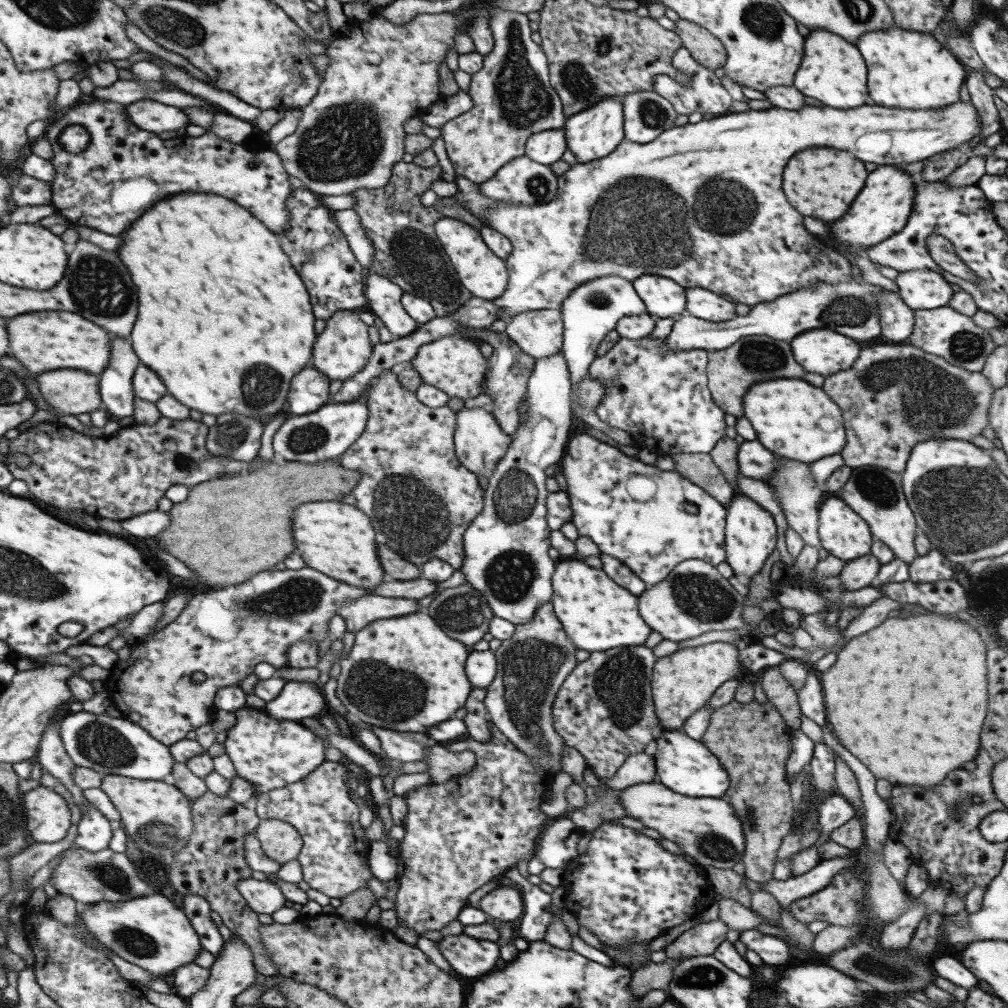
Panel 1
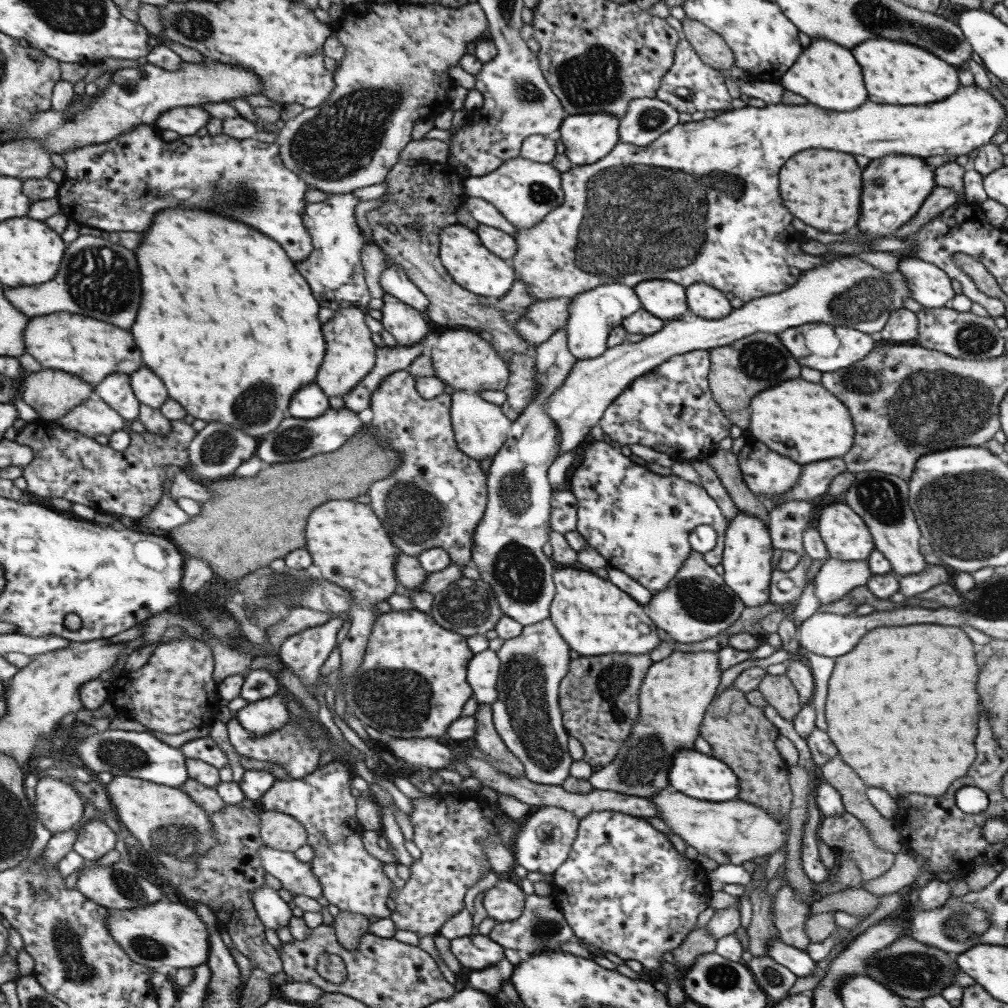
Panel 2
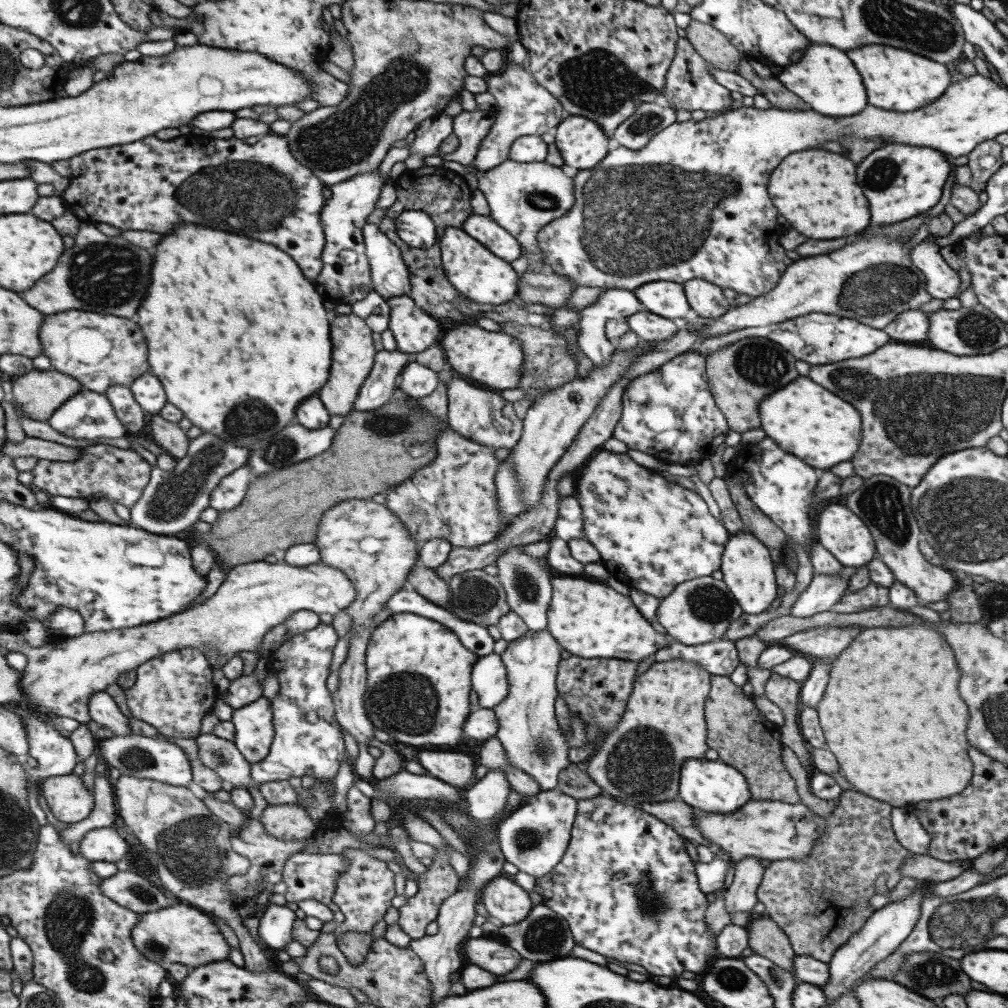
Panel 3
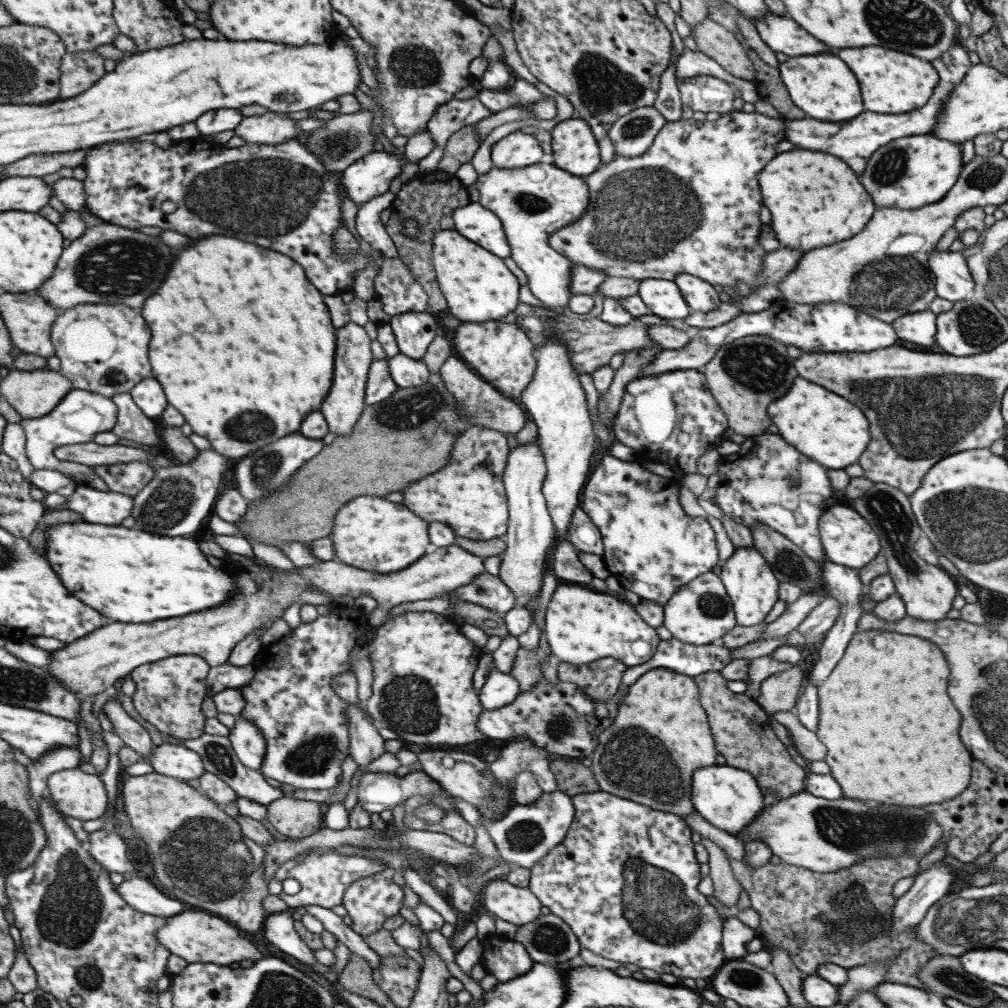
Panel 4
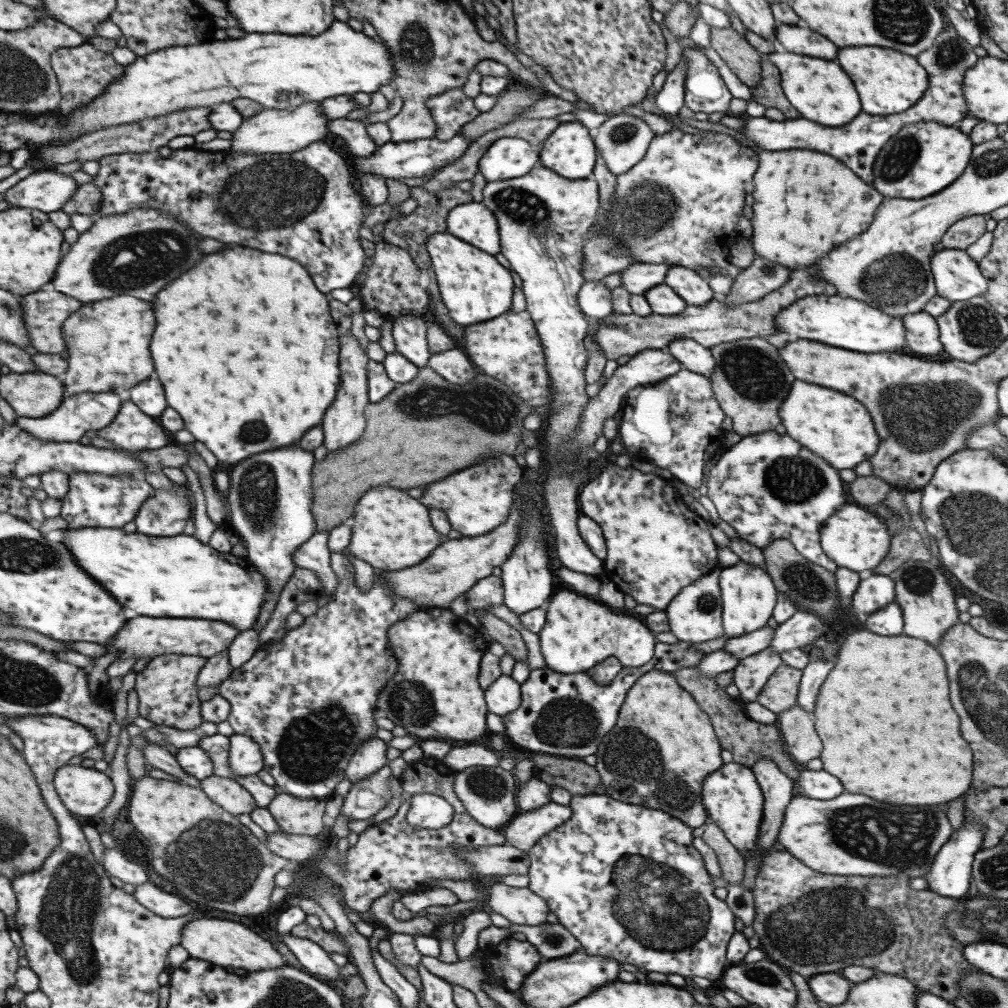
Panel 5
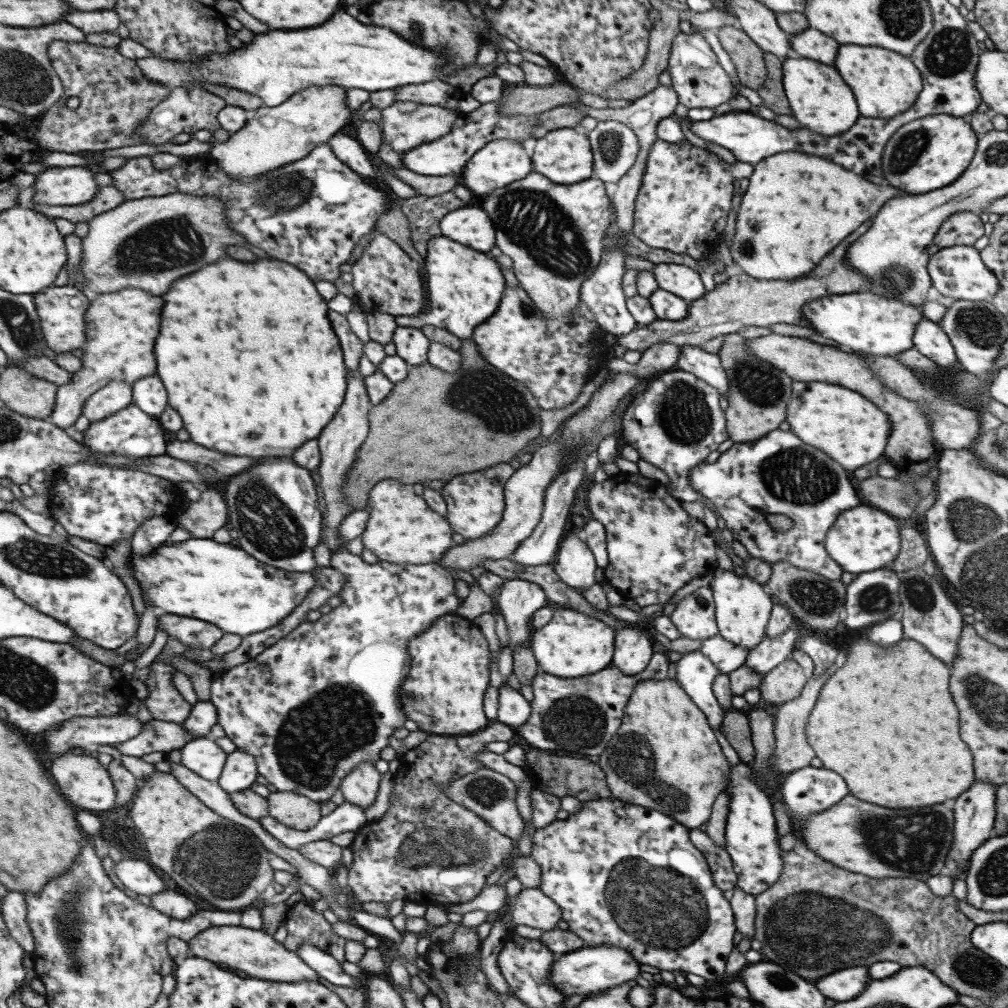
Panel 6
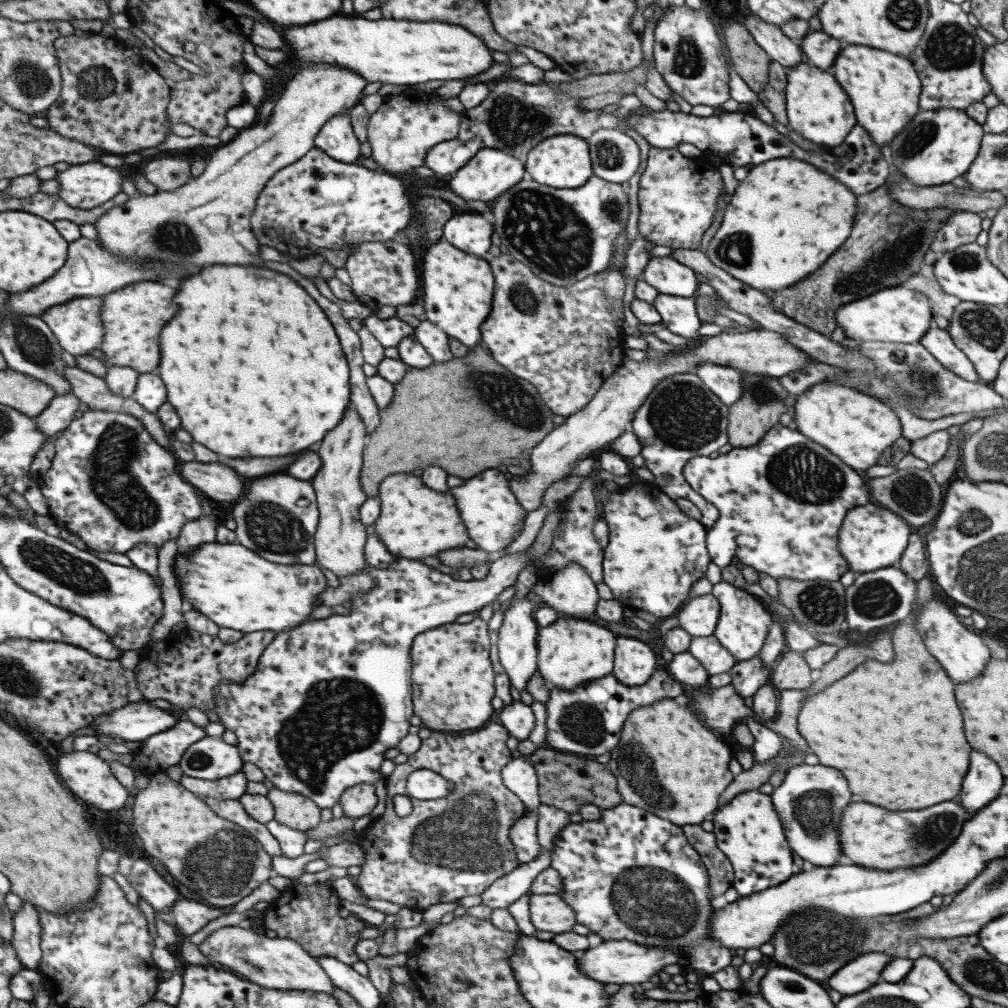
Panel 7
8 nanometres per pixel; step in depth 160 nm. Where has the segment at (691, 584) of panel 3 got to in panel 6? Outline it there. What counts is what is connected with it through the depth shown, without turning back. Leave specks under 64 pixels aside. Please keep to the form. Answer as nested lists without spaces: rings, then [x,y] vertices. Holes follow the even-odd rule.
[[[709,586],[697,588],[666,613],[681,637],[701,641],[718,634],[713,616],[713,591]]]

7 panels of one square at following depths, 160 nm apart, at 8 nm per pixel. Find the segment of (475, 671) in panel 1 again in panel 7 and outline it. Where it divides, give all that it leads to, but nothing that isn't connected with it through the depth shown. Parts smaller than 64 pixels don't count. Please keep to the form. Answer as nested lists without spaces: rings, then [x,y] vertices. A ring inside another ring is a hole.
[[[519,699],[512,700],[507,706],[496,712],[496,718],[507,729],[507,732],[518,741],[529,738],[535,719],[529,705]]]

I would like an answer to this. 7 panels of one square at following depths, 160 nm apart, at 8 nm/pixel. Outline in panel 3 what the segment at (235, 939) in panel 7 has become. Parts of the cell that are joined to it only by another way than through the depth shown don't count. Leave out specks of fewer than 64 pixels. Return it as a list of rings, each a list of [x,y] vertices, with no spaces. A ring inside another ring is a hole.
[[[175,904],[175,906],[140,914],[137,922],[130,929],[131,941],[135,949],[147,960],[153,961],[164,969],[168,964],[183,964],[198,968],[200,965],[227,959],[230,950],[213,924],[213,917],[189,904],[187,906]]]

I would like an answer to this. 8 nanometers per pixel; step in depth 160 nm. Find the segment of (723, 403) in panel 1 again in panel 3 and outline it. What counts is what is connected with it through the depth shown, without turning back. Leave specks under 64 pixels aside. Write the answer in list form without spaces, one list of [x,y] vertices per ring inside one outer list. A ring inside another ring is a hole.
[[[747,337],[709,354],[705,360],[706,380],[716,407],[723,413],[729,430],[740,434],[759,426],[757,404],[767,394],[797,378],[791,354],[769,339]],[[789,358],[789,370],[787,370]]]

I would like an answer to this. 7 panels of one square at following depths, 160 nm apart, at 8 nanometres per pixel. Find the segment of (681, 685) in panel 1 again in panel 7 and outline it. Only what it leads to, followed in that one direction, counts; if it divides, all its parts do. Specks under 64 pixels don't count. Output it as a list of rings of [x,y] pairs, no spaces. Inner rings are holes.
[[[682,697],[659,699],[650,705],[631,710],[623,723],[616,747],[609,751],[604,767],[615,777],[621,802],[668,820],[676,826],[700,825],[710,818],[719,804],[719,796],[731,782],[727,764],[733,757],[730,749],[692,713]]]

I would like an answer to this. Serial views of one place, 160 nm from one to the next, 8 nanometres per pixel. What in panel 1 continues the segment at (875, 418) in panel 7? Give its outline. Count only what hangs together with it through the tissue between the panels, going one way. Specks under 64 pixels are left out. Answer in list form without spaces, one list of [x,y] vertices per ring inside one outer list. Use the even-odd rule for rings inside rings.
[[[765,380],[765,382],[753,384],[749,392],[743,394],[743,416],[751,422],[757,434],[757,440],[761,444],[767,450],[785,458],[793,458],[793,460],[801,460],[809,464],[809,462],[815,462],[817,458],[837,454],[845,444],[839,408],[835,406],[835,402],[831,402],[831,398],[827,398],[827,394],[823,394],[819,388],[803,380]]]

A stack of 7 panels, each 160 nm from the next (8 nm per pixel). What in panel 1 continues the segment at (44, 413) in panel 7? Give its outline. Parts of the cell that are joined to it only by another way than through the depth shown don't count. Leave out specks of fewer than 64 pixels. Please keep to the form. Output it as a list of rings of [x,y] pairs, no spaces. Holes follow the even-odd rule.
[[[31,312],[9,318],[7,340],[13,358],[21,362],[21,366],[31,374],[57,368],[73,368],[93,373],[99,380],[101,371],[111,358],[111,338],[107,338],[107,331],[73,312]]]

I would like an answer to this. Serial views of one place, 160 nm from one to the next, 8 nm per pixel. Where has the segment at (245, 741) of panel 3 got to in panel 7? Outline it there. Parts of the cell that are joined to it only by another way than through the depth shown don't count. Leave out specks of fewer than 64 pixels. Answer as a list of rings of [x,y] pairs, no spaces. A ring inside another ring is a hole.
[[[242,771],[217,780],[198,780],[187,775],[181,775],[178,783],[199,798],[219,798],[219,800],[238,800],[244,793],[247,780]]]

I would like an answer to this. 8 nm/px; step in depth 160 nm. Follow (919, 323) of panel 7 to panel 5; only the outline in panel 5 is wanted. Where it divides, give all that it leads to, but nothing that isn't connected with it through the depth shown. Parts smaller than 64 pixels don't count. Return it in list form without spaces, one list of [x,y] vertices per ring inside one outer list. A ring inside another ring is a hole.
[[[809,295],[782,308],[775,316],[777,331],[794,339],[815,340],[852,352],[897,352],[907,347],[901,317],[893,317],[859,300],[840,295]]]

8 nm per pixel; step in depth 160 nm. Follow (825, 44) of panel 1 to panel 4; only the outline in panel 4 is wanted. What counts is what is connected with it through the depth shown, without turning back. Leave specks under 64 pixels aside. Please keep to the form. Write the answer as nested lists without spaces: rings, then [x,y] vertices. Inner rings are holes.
[[[821,52],[815,56],[789,57],[786,61],[778,62],[776,68],[781,74],[781,80],[793,100],[793,104],[803,110],[809,118],[821,120],[821,122],[843,122],[849,118],[855,118],[859,112],[863,112],[859,86],[855,76],[851,76],[851,70],[831,52]]]

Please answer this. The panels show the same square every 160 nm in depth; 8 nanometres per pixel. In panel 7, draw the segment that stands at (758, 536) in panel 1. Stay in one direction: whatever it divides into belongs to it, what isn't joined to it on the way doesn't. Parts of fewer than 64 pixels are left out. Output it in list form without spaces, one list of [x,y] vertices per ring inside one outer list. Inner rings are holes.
[[[722,579],[712,585],[711,595],[719,602],[718,619],[712,632],[713,636],[724,646],[737,661],[749,660],[762,647],[765,635],[774,616],[764,603]]]

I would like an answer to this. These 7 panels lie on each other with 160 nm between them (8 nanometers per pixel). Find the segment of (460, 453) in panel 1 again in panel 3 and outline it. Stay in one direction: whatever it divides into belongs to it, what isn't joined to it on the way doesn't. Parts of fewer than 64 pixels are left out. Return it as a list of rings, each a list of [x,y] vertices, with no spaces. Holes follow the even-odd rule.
[[[453,373],[446,388],[446,424],[461,436],[491,449],[511,450],[519,440],[522,419],[513,410],[512,403],[503,400],[497,392],[477,386]]]

